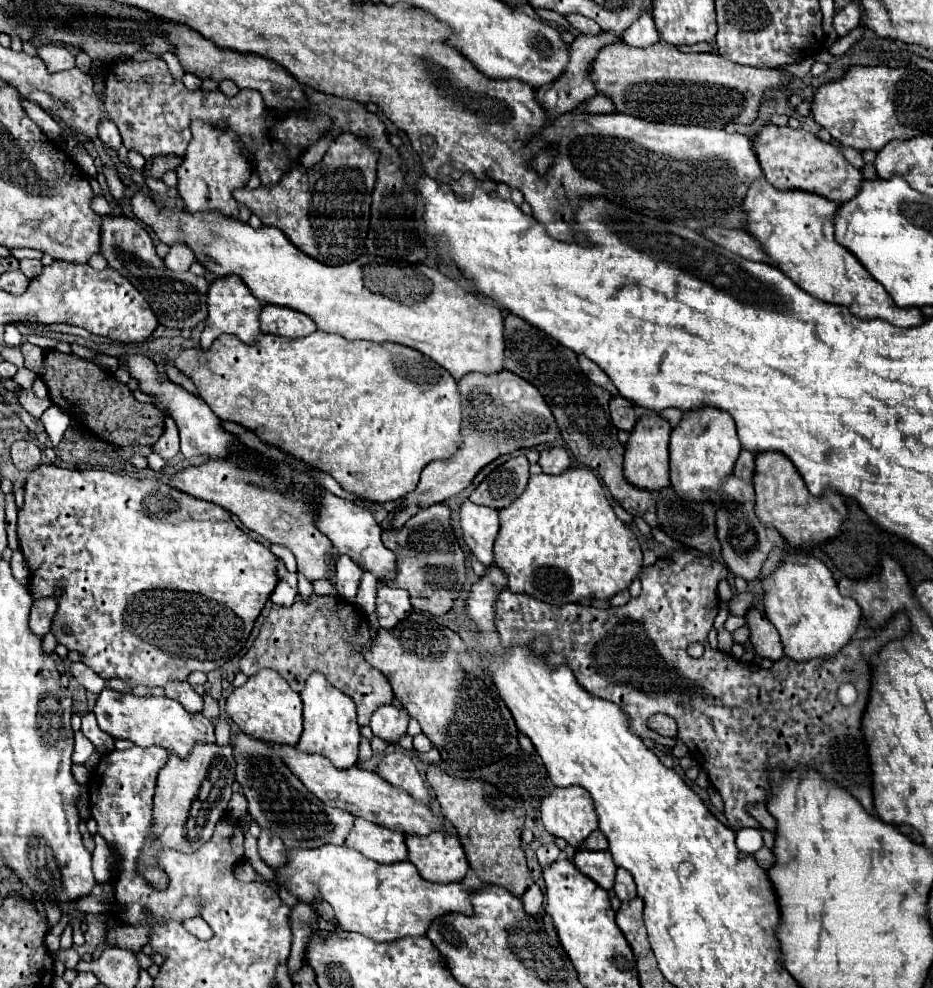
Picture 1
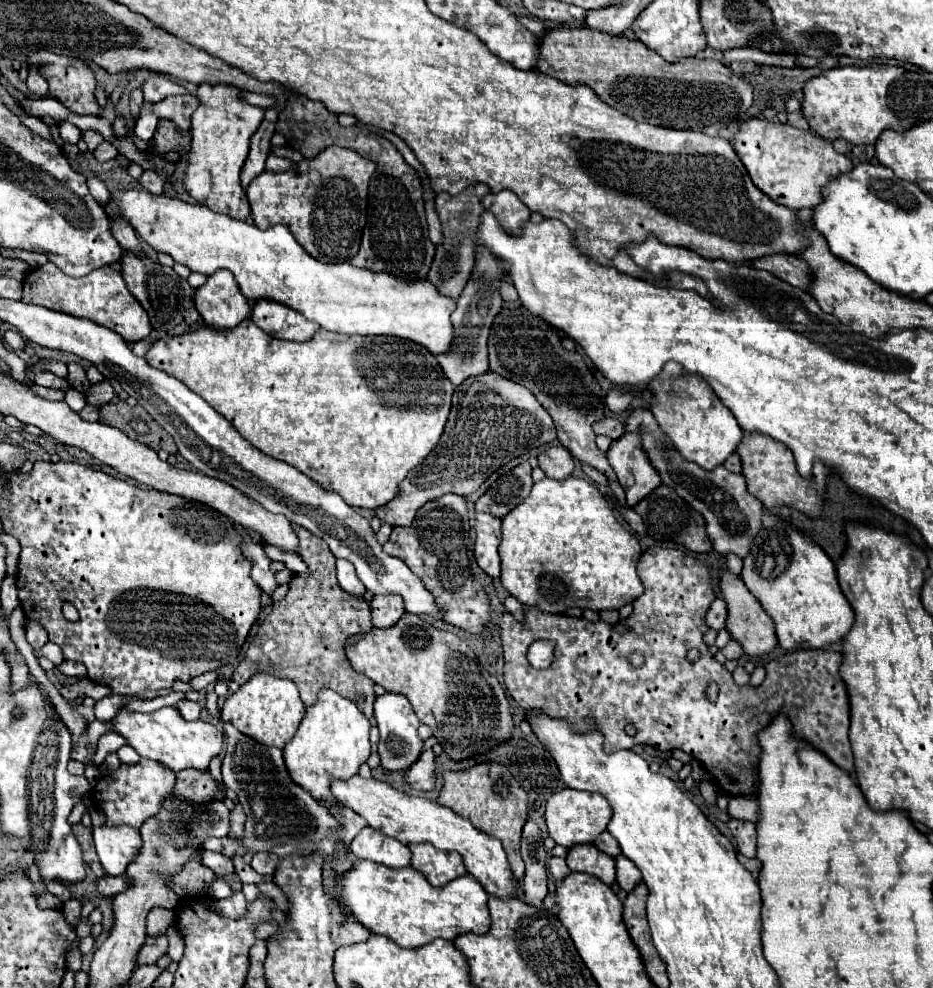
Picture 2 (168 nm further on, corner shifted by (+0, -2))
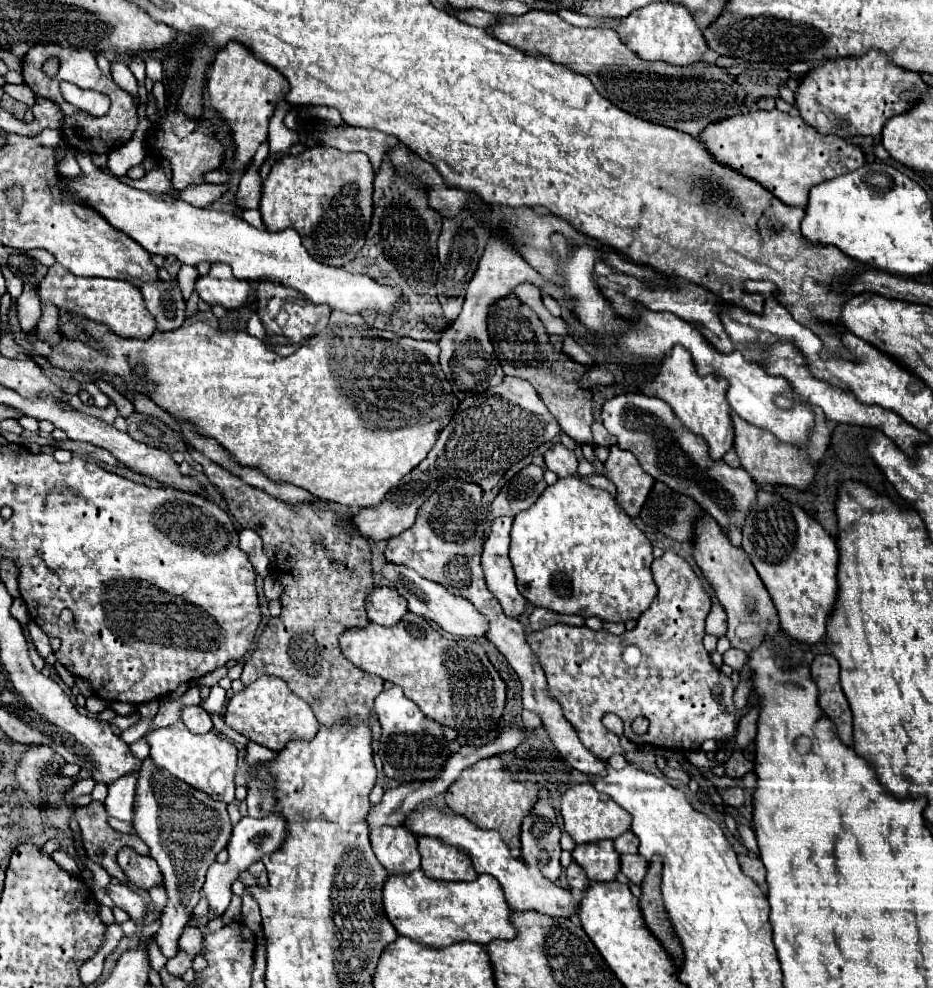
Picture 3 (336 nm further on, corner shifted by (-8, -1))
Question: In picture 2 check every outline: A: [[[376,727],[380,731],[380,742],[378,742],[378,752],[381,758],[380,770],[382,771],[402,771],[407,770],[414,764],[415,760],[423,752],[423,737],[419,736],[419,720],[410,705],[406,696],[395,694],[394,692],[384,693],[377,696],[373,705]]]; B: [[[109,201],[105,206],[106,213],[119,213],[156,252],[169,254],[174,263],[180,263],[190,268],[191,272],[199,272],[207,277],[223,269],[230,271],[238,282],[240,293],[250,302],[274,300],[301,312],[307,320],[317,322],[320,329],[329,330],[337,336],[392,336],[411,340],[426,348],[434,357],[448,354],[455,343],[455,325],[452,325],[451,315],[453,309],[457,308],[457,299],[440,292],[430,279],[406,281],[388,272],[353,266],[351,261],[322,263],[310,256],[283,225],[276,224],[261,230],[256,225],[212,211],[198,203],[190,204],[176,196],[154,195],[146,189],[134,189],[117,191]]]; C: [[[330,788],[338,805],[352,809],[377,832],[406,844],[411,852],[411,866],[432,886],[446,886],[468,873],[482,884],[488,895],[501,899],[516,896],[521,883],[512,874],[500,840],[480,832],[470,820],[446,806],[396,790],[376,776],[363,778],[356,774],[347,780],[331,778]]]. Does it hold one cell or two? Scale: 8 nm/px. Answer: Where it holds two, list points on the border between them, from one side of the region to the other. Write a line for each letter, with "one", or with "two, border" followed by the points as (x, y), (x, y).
A: one
B: one
C: two, border (407, 845), (415, 842), (429, 842), (439, 849), (454, 850), (463, 859), (467, 872)

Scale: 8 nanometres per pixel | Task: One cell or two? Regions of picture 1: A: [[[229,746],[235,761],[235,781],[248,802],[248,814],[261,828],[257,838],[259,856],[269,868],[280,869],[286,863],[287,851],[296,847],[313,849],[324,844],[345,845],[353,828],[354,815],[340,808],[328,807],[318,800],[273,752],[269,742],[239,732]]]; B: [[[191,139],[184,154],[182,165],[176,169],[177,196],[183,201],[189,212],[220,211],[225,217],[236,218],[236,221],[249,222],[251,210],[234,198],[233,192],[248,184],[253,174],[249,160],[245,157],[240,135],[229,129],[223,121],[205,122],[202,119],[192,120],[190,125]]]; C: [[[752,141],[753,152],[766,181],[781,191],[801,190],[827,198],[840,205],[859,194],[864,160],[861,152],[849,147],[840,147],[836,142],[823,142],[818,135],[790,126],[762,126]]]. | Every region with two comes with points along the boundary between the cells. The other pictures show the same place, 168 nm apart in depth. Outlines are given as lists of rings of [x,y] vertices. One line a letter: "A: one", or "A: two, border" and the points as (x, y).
A: two, border (261, 829), (266, 828), (270, 830), (287, 850)
B: one
C: two, border (842, 148), (840, 150), (842, 154), (861, 170)

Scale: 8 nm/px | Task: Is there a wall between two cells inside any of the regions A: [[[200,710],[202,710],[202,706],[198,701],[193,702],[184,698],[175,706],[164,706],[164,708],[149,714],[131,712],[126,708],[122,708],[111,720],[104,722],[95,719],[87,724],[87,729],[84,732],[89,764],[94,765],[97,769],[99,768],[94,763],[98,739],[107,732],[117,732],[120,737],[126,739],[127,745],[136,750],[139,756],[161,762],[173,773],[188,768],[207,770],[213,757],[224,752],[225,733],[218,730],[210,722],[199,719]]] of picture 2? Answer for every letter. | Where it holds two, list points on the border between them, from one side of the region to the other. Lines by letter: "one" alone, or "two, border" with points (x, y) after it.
A: two, border (174, 707), (186, 719), (198, 719)

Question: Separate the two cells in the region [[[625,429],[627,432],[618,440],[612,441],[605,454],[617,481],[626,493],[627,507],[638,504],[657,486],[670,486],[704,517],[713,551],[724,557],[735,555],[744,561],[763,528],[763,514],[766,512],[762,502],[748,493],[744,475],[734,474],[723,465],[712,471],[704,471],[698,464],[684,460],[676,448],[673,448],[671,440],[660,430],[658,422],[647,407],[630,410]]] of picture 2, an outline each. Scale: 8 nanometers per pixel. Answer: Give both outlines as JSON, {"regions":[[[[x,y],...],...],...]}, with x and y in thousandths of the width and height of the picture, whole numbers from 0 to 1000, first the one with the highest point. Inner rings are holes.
{"regions":[[[[693,412],[675,415],[670,434],[673,437],[684,437],[688,443],[688,453],[710,483],[711,490],[722,494],[731,505],[736,506],[742,514],[752,520],[764,558],[776,564],[788,562],[797,568],[805,559],[807,548],[818,534],[818,520],[821,518],[817,508],[802,499],[797,481],[787,480],[775,471],[763,477],[755,477],[748,470],[733,466],[725,453],[721,453],[719,445],[707,435],[705,427]]],[[[670,437],[666,443],[656,446],[648,460],[671,499],[672,513],[681,512],[711,490],[710,483],[688,453],[688,443],[684,437]]]]}

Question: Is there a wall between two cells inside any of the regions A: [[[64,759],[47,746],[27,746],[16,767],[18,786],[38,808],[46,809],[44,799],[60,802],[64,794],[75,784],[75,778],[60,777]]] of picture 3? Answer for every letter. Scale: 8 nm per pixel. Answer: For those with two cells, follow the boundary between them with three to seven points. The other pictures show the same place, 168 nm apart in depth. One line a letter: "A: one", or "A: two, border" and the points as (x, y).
A: one

